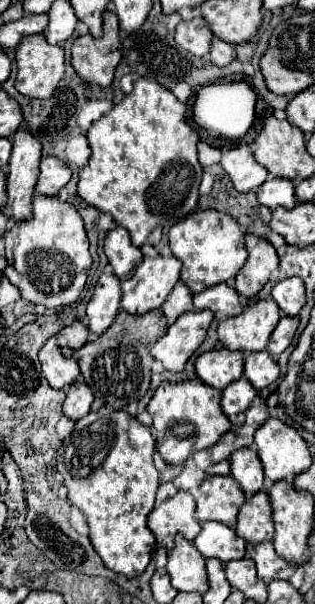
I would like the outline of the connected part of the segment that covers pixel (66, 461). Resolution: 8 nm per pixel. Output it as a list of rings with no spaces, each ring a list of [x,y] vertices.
[[[74,381],[64,391],[66,391],[66,399],[62,403],[62,413],[72,421],[78,421],[78,419],[80,421],[76,423],[72,435],[66,437],[62,447],[58,449],[56,469],[64,477],[70,503],[76,505],[86,515],[88,527],[90,527],[90,541],[96,553],[102,557],[104,565],[114,573],[134,579],[148,567],[150,555],[152,555],[150,551],[154,549],[154,543],[156,543],[152,531],[146,527],[146,517],[154,507],[156,487],[158,487],[158,471],[152,461],[152,451],[156,447],[156,441],[148,427],[140,425],[136,417],[130,417],[124,411],[112,411],[108,407],[100,407],[98,411],[88,413],[94,397],[90,387],[84,381]]]

